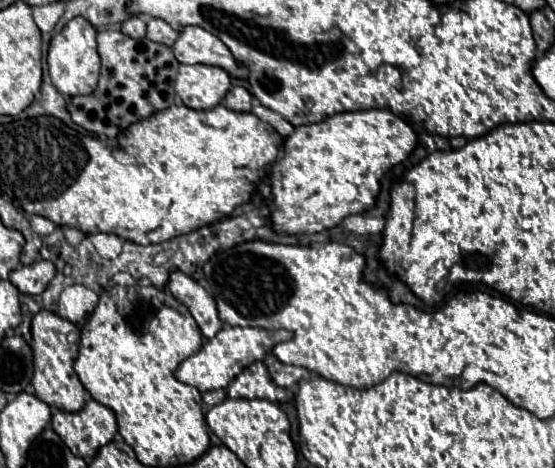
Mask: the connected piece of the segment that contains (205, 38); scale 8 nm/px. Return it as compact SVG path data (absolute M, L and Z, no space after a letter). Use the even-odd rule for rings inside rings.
M187 26L171 50L181 64L209 64L223 68L233 78L249 76L247 68L233 58L229 48L217 36L199 26Z

